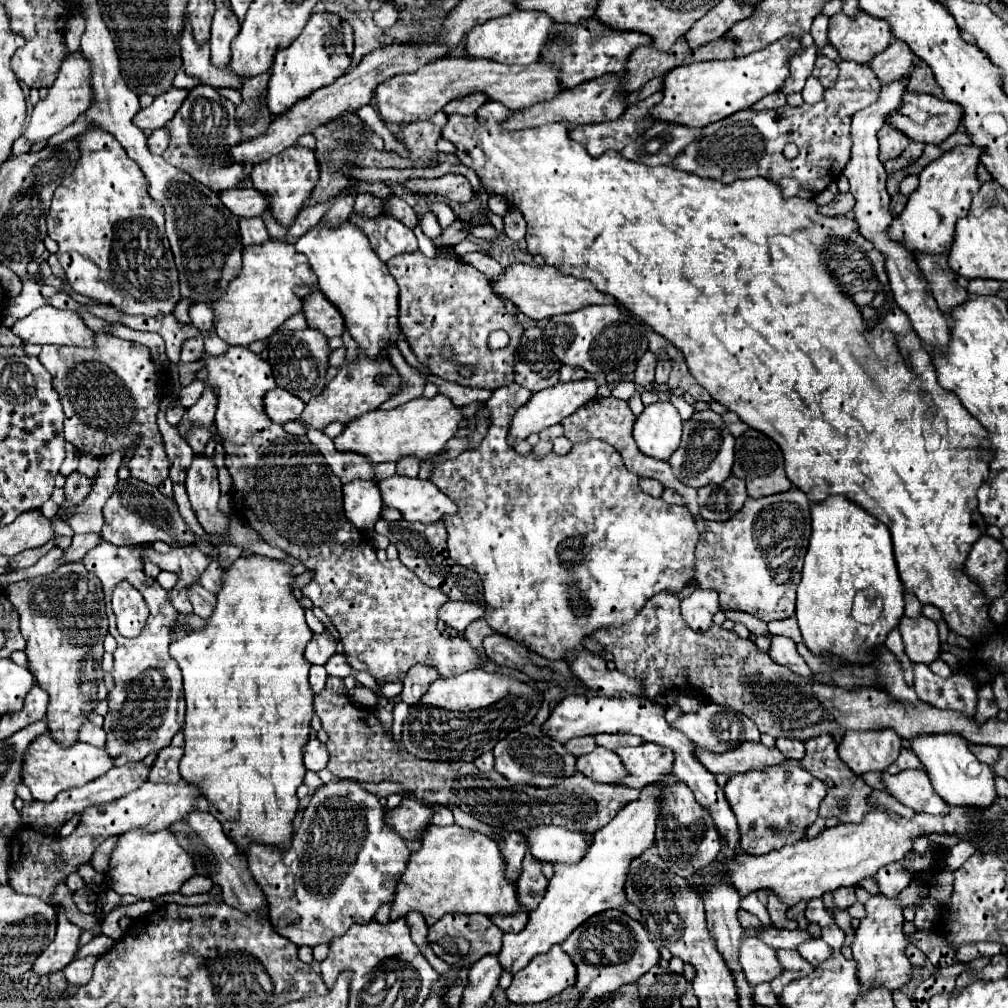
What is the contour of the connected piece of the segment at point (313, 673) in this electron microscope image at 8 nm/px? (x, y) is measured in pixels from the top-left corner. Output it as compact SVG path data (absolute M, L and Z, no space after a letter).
M312 665L312 669L310 669L310 687L312 687L314 693L320 693L324 689L326 677L328 677L328 673L322 665Z

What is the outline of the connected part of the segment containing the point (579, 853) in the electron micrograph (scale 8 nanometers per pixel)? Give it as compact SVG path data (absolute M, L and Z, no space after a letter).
M546 825L528 831L528 845L532 855L544 863L576 865L586 855L590 841L584 837L584 833Z

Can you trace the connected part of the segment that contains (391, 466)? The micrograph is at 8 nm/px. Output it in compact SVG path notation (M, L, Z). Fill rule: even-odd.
M376 463L374 465L374 475L376 475L376 479L374 481L382 481L390 475L394 475L396 473L396 463Z

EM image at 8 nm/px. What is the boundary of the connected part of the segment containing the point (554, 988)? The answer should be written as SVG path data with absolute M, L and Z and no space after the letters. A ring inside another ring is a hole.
M552 945L548 953L544 955L536 955L536 959L532 959L524 969L520 969L514 979L512 985L506 989L506 997L512 1003L524 1005L524 1003L540 1003L544 999L550 999L558 993L562 993L566 987L572 987L576 983L576 965L572 961L572 957L562 949L562 945Z

